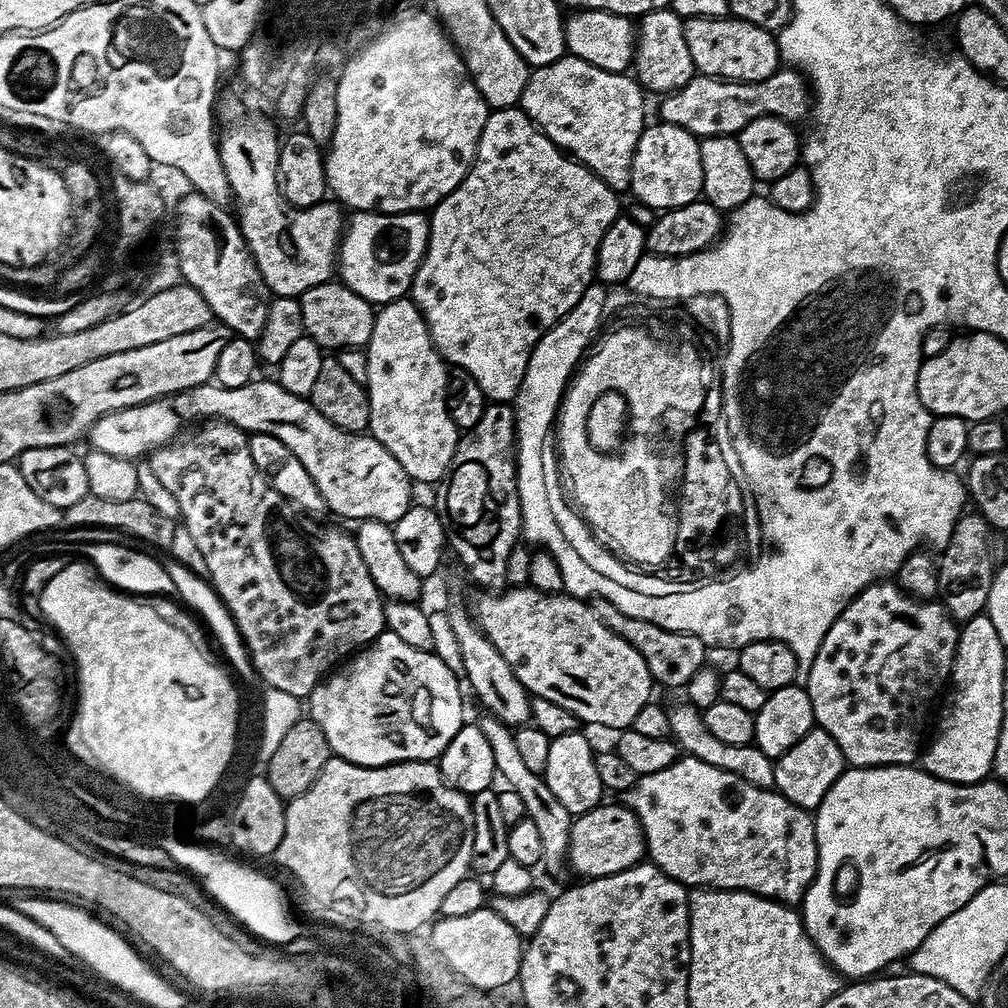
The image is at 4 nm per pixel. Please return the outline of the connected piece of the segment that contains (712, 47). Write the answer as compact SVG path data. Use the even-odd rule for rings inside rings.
M690 18L684 21L684 34L690 58L701 76L715 76L717 80L764 80L782 64L776 36L745 20Z

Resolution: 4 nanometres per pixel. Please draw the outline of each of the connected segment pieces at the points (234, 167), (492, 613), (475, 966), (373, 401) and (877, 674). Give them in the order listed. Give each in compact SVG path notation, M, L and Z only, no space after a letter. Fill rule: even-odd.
M239 102L233 103L233 108L229 110L228 117L224 120L224 129L219 129L218 132L218 147L220 150L220 157L222 158L222 166L226 170L226 178L232 187L231 199L240 207L240 216L238 212L238 223L240 226L240 233L244 235L244 240L248 243L248 251L252 253L252 257L256 259L258 270L262 274L262 278L266 282L269 293L273 297L278 296L294 296L299 298L303 292L310 290L310 286L318 286L319 284L329 283L333 279L334 273L338 268L338 253L340 250L340 238L344 234L346 227L346 216L342 211L341 205L336 202L321 202L310 206L309 208L293 208L284 198L283 192L280 191L280 177L276 175L278 170L278 158L280 157L281 141L276 140L276 128L271 124L267 115L259 112L247 112L243 105Z
M508 586L503 590L488 590L476 600L474 619L484 631L486 638L494 642L494 650L506 658L510 670L522 682L532 696L541 696L550 702L558 702L562 710L570 710L577 721L588 724L601 724L615 730L631 729L634 717L642 706L652 699L654 681L642 654L630 646L618 634L611 632L594 614L594 610L581 597L561 594L547 596L531 586Z
M491 906L474 910L474 914L462 918L440 916L430 931L430 942L438 954L442 954L447 964L470 986L492 994L495 988L504 988L519 977L522 937Z
M411 298L395 300L383 305L377 311L374 330L370 342L366 345L366 351L368 354L366 387L370 402L368 432L378 443L386 446L386 450L390 450L394 458L398 458L409 480L417 485L432 483L435 485L448 473L461 433L446 410L446 382L448 381L446 361L432 345L432 336L428 332L424 316L417 310Z
M896 582L872 584L838 614L834 626L826 630L818 654L814 654L814 662L806 674L806 687L814 706L816 724L838 742L838 750L842 750L851 767L912 766L917 763L925 739L924 723L932 712L936 695L943 688L945 691L949 683L959 638L957 621L945 610L943 603L917 600Z

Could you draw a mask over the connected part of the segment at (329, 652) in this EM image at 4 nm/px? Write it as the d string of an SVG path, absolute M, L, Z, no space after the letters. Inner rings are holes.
M219 418L201 424L204 425L193 436L186 437L187 435L185 435L183 438L157 448L155 452L151 453L152 469L158 477L158 482L162 482L162 486L166 486L166 490L170 490L170 494L174 494L174 499L178 501L180 520L186 530L190 530L195 545L202 550L202 555L206 558L210 583L217 595L224 601L225 607L232 613L241 638L251 655L257 677L261 681L264 679L268 688L277 688L286 694L307 698L314 690L314 686L325 679L341 661L359 652L360 649L367 648L373 640L377 640L385 632L385 597L381 596L378 586L374 586L374 578L370 578L370 570L366 570L366 562L362 560L360 548L356 545L355 535L348 533L347 536L346 533L339 532L336 528L324 528L320 532L319 526L312 521L315 519L301 514L292 501L287 500L285 496L272 489L268 477L260 471L260 467L257 466L250 454L248 436L238 426L227 424L225 420Z

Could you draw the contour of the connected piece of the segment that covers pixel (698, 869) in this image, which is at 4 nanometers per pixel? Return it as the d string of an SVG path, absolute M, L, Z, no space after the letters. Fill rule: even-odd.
M684 754L681 755L666 770L658 770L654 774L637 776L636 784L629 792L623 793L623 803L628 805L638 818L638 822L644 831L644 847L646 856L651 863L660 868L670 878L674 878L685 886L699 886L701 888L731 888L738 892L753 892L764 896L767 900L776 900L779 904L796 906L801 903L806 890L811 886L812 879L816 876L818 866L818 846L816 845L816 821L813 813L807 808L800 808L794 802L790 802L783 794L770 788L750 786L738 774L730 774L726 770L718 770L718 766L710 766L710 762L702 762L698 758Z

